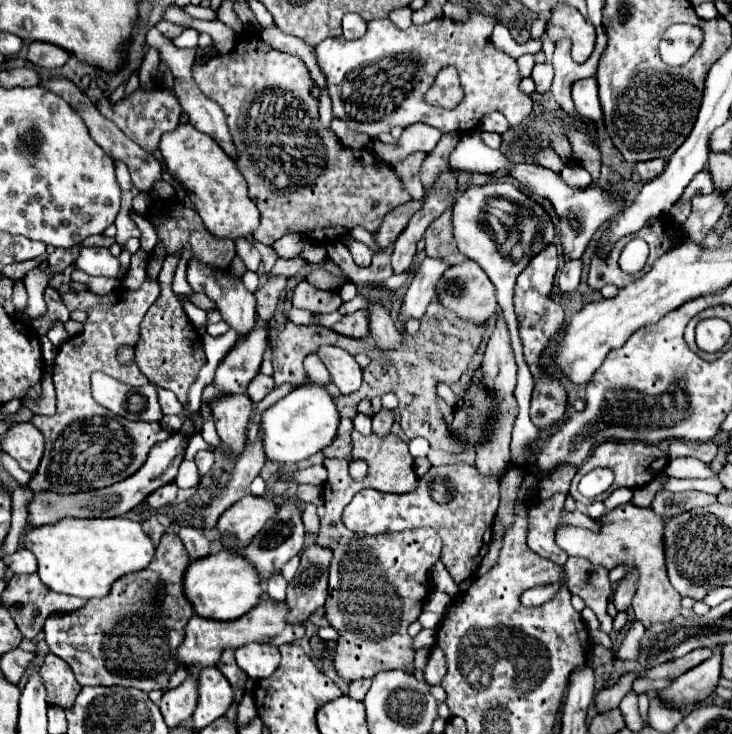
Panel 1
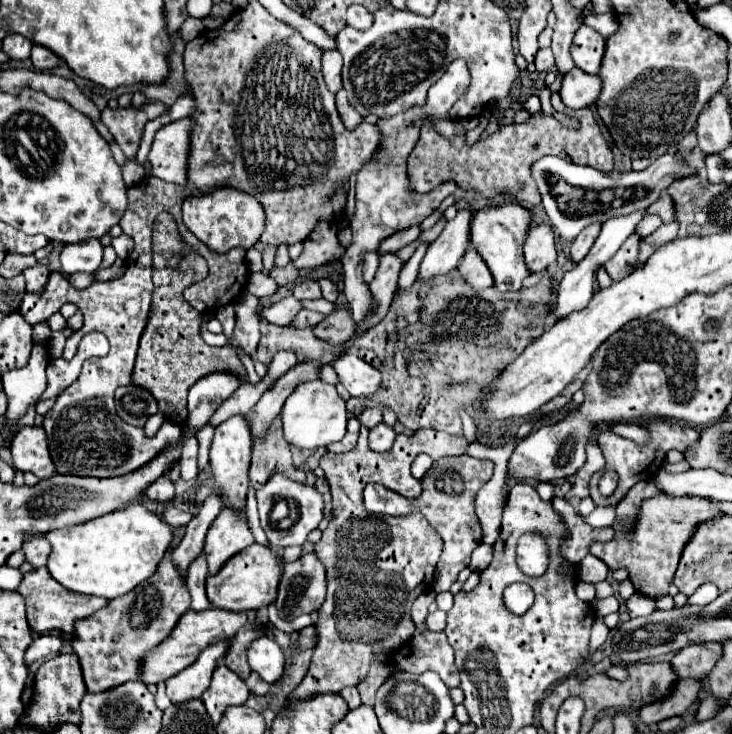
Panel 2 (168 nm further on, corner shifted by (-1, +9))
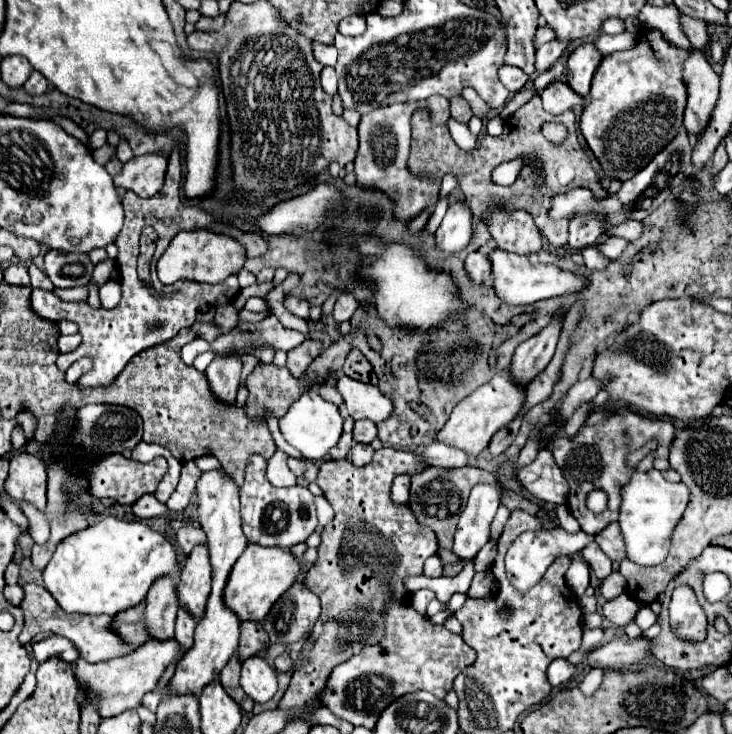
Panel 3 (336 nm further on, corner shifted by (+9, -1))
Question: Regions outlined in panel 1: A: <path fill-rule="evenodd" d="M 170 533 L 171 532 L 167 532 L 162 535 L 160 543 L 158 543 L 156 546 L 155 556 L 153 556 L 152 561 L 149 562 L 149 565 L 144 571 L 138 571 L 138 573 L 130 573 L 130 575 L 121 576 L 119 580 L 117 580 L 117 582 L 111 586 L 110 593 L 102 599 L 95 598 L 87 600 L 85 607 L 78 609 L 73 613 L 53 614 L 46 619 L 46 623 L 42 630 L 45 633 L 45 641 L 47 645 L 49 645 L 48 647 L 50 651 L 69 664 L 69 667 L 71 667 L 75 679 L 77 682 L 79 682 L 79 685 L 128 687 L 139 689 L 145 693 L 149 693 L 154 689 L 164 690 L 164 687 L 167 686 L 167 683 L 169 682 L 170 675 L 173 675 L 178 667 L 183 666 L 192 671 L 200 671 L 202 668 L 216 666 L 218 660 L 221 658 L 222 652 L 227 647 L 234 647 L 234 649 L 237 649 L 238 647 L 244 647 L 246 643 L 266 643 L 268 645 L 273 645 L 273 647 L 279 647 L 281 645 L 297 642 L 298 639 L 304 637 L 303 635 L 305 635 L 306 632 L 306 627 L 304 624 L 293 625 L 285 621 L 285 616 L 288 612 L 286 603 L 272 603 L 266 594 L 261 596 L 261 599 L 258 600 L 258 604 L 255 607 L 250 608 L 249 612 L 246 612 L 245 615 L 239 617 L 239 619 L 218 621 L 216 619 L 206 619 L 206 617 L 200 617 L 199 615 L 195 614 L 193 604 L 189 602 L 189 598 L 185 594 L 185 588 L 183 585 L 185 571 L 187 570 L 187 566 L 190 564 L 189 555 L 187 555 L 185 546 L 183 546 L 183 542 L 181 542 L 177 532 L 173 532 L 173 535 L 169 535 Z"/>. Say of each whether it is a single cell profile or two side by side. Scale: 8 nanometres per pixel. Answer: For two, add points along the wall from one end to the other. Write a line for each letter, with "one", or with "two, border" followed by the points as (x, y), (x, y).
A: two, border (194, 613), (188, 619), (184, 627), (184, 635), (176, 649), (175, 658), (179, 666)

